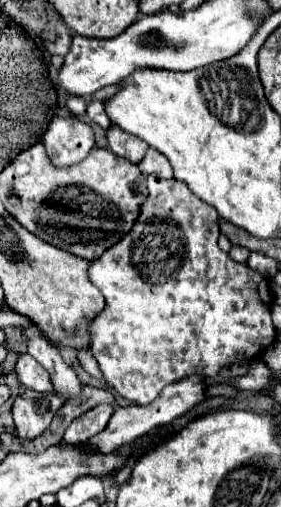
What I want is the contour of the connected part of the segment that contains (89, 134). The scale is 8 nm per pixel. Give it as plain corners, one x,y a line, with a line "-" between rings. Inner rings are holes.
54,117
42,143
56,167
70,167
88,157
94,147
94,131
76,117

